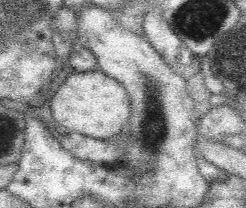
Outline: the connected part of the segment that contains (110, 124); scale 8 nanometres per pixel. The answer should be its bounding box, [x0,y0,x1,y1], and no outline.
[49,46,133,140]

